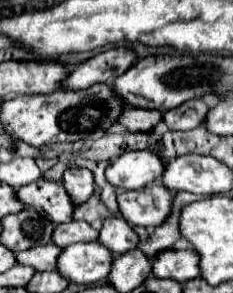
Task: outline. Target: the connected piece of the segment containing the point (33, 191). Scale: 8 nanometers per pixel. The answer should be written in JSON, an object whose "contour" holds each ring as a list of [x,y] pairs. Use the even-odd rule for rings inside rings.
{"contour":[[[39,178],[27,186],[21,186],[17,190],[17,196],[21,202],[33,206],[55,224],[69,222],[73,218],[75,204],[71,202],[71,196],[67,190],[63,190],[61,184],[55,184],[51,180]]]}

